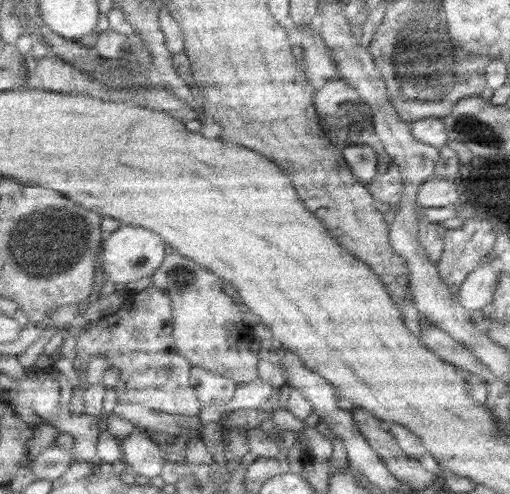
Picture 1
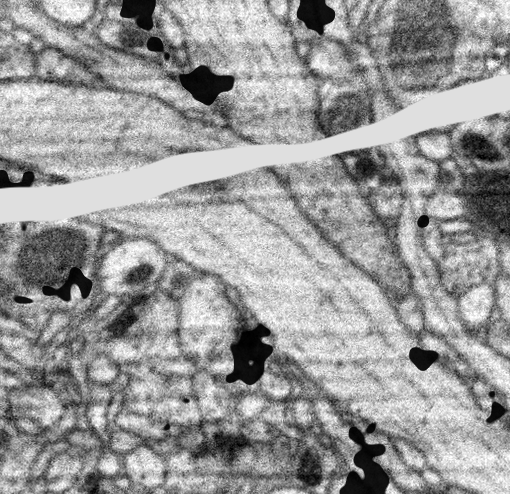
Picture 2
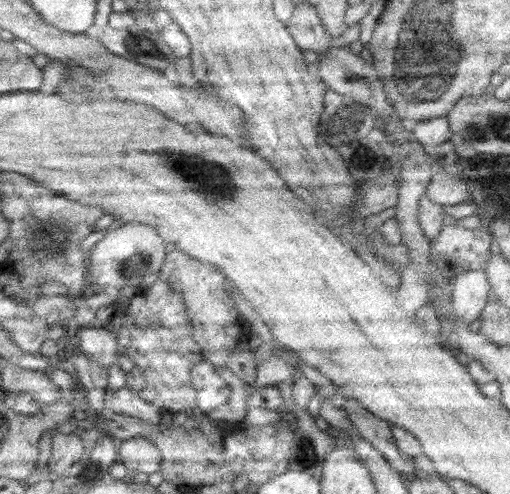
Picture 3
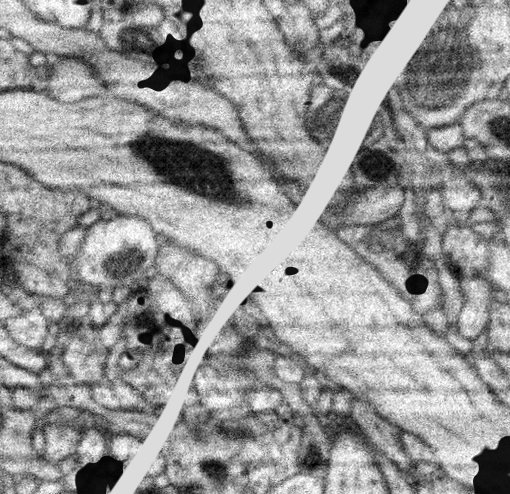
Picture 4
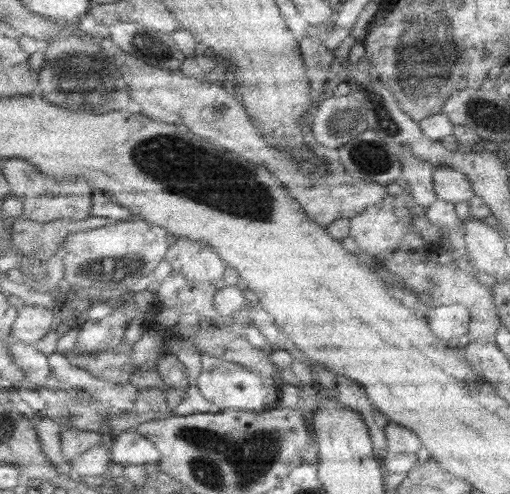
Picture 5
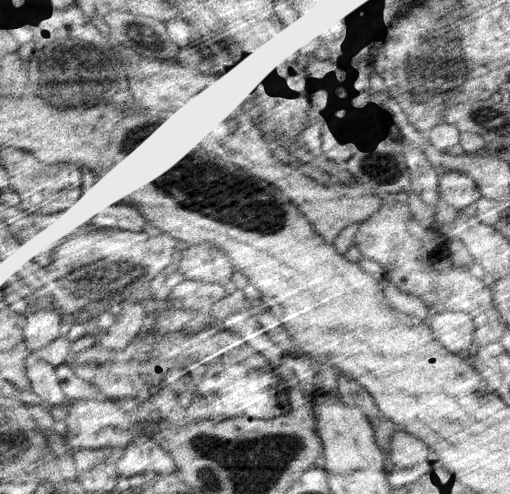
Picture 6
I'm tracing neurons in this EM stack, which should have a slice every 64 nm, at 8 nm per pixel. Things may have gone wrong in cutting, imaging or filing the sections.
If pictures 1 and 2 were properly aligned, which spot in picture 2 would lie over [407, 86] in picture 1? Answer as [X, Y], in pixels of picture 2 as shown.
[404, 74]

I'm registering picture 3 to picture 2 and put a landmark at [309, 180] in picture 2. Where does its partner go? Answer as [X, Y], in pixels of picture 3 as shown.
[307, 171]

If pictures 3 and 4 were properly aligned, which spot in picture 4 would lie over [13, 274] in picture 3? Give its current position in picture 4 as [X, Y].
[8, 271]

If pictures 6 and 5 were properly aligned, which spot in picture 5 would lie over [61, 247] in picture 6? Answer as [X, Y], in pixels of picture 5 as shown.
[57, 241]

